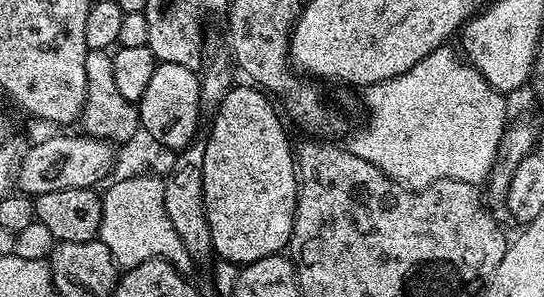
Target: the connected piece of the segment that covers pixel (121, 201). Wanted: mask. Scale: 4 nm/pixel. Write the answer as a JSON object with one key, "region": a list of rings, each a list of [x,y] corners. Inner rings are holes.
{"region":[[[147,173],[138,174],[127,181],[119,181],[110,184],[107,191],[102,192],[102,219],[99,228],[98,238],[109,247],[110,253],[114,256],[116,264],[123,269],[139,266],[141,263],[153,258],[161,258],[169,262],[180,271],[187,271],[193,265],[193,259],[187,251],[181,239],[177,236],[177,231],[173,228],[173,223],[169,220],[169,215],[165,212],[164,185],[160,176]]]}

